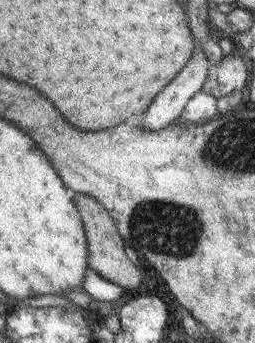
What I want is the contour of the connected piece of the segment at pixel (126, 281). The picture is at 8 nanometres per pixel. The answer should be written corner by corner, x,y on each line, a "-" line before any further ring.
77,195
75,197
75,205
77,205
84,230
88,241
89,261
88,267
96,271
103,279
112,281
115,285
120,285
125,291
136,289
141,285
141,273
135,266
135,263
125,254
125,241
123,236
118,232
115,221
109,215
106,209
99,201
95,201
93,197
87,195

